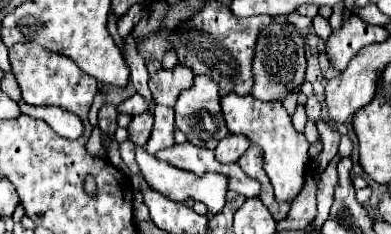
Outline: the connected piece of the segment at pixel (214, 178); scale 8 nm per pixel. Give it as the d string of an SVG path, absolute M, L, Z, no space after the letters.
M136 147L136 163L138 163L140 173L146 179L148 187L166 195L168 199L172 199L172 201L188 201L188 199L202 201L210 209L210 213L218 213L224 207L226 179L220 177L218 173L206 173L204 177L196 177L194 173L184 173L182 169L176 169L176 167L168 165L166 161L160 161L160 159L148 155L144 147Z

